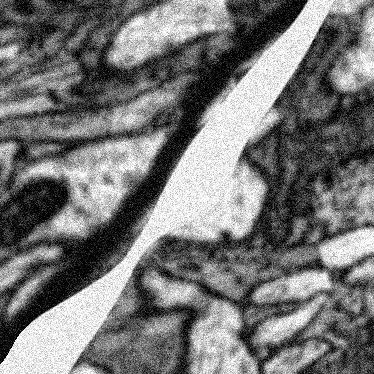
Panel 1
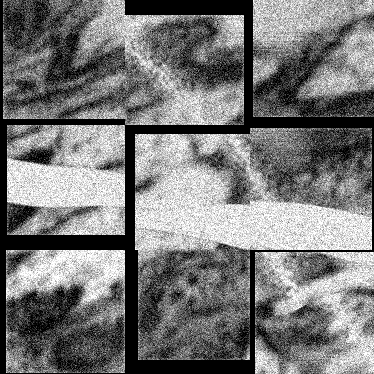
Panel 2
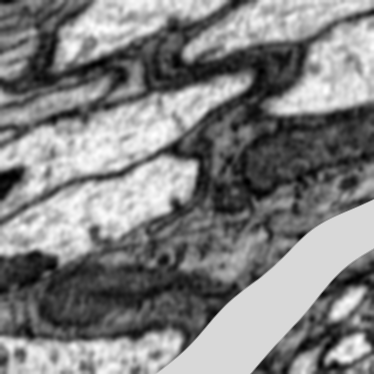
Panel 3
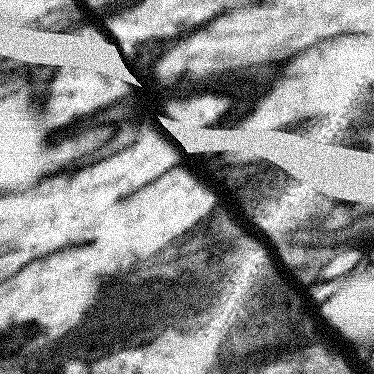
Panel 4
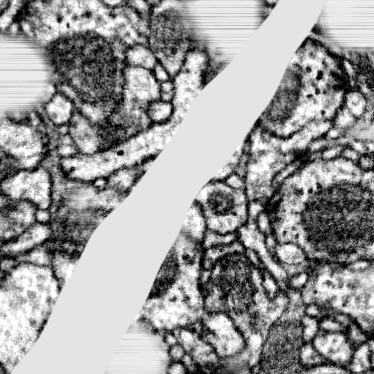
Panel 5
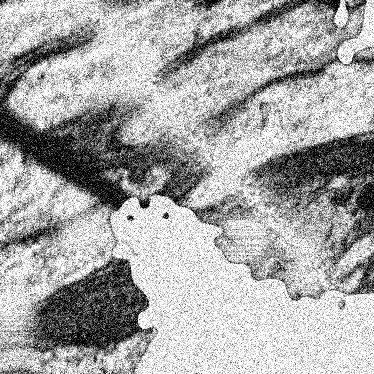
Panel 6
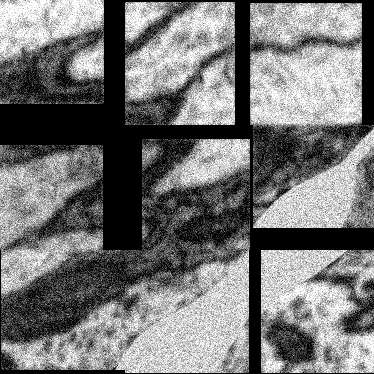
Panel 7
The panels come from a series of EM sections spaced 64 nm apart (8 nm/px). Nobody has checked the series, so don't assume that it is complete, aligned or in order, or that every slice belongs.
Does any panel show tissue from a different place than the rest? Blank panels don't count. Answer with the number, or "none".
5

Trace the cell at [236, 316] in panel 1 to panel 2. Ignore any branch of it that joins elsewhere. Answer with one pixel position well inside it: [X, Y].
[260, 373]

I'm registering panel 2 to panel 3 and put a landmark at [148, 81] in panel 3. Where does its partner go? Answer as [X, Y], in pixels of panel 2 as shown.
[146, 97]

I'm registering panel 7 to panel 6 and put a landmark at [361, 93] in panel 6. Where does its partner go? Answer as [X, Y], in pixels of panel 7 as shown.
[350, 75]

